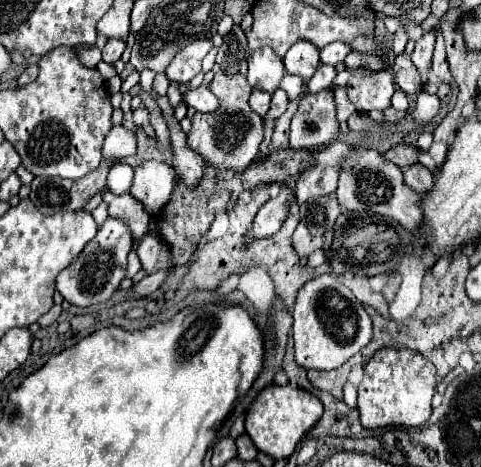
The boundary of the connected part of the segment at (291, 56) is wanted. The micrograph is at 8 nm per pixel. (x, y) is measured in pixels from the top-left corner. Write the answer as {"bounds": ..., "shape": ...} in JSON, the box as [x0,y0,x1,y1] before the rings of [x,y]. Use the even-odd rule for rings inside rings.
{"bounds":[283,41,321,81],"shape":[[[297,41],[283,57],[283,63],[289,75],[299,75],[307,81],[313,77],[313,73],[321,65],[319,49],[309,41]]]}

